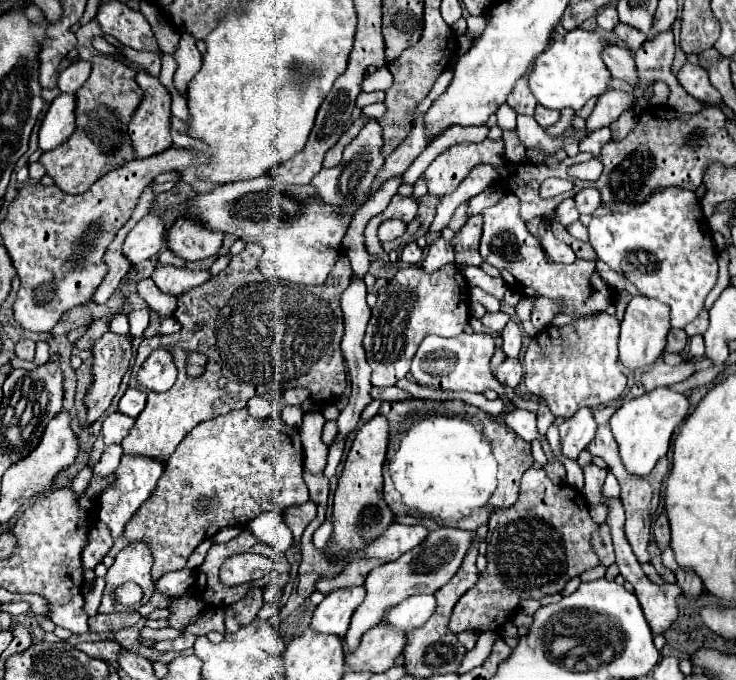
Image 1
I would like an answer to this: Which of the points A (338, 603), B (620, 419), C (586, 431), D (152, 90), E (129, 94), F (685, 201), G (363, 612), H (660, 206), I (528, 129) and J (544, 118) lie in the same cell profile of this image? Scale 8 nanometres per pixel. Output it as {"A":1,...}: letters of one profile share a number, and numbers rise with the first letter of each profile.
{"A":1,"B":2,"C":3,"D":4,"E":5,"F":6,"G":7,"H":6,"I":8,"J":9}

